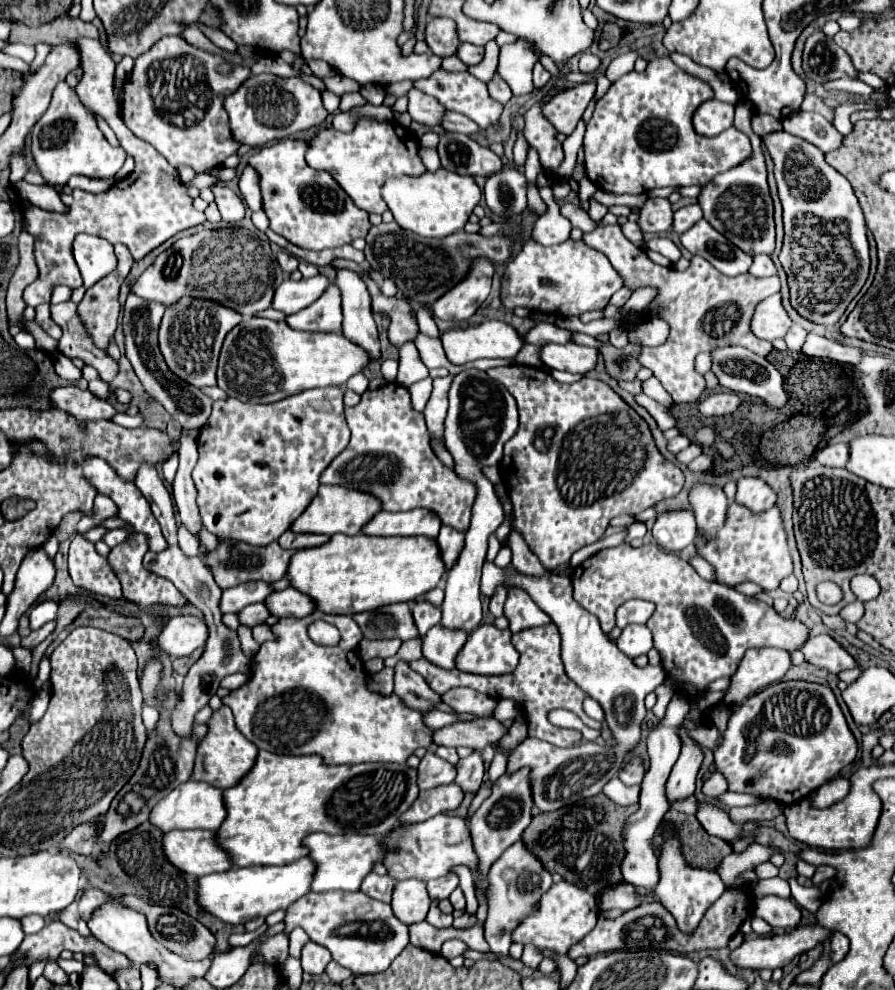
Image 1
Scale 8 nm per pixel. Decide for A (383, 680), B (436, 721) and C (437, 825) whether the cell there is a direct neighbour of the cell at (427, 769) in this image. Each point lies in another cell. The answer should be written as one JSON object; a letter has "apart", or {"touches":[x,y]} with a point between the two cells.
{"A":"apart","B":"apart","C":"apart"}

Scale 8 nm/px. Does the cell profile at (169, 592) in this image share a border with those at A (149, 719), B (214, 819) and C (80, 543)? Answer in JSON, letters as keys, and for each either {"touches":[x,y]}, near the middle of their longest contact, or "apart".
{"A":"apart","B":"apart","C":{"touches":[116,575]}}

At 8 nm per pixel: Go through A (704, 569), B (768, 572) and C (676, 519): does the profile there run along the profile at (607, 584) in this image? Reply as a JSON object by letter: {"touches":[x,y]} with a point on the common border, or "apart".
{"A":{"touches":[697,572]},"B":{"touches":[724,584]},"C":{"touches":[666,550]}}

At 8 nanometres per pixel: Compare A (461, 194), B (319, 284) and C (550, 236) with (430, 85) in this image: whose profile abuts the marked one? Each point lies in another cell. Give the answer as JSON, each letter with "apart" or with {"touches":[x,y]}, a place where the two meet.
{"A":"apart","B":"apart","C":"apart"}

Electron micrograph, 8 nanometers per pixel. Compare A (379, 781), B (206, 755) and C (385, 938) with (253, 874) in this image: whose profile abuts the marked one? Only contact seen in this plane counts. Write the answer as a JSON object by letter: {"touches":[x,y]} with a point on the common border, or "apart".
{"A":{"touches":[270,865]},"B":"apart","C":{"touches":[299,898]}}

